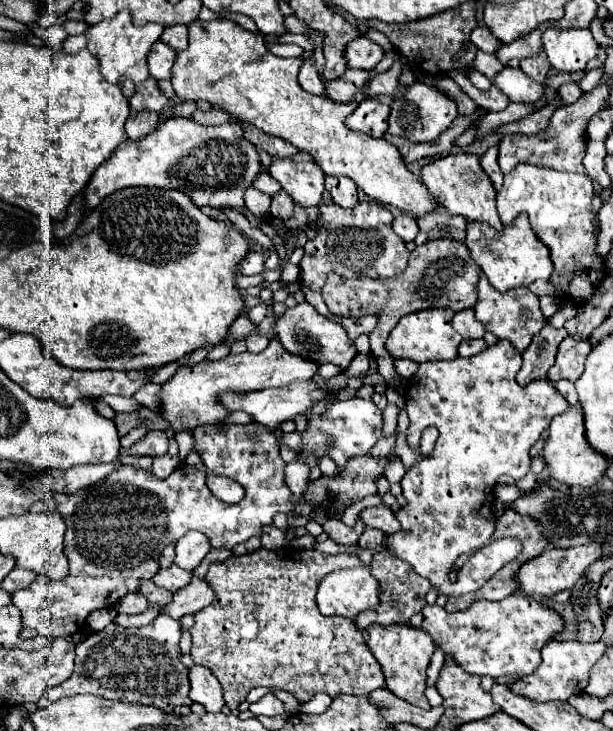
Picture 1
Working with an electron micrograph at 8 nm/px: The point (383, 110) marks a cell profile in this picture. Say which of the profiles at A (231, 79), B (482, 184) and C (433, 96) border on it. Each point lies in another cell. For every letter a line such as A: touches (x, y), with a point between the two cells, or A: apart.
A: touches (359, 131)
B: apart
C: touches (390, 107)

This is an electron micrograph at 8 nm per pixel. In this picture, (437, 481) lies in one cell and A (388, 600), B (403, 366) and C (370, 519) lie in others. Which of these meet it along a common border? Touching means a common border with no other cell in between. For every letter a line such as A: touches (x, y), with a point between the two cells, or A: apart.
A: touches (409, 565)
B: touches (415, 372)
C: touches (397, 530)

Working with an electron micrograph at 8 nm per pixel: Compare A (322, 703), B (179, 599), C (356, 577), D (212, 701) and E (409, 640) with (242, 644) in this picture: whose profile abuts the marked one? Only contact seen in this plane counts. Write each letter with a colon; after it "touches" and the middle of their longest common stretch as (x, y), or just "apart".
A: touches (317, 693)
B: touches (213, 593)
C: touches (318, 586)
D: touches (217, 681)
E: touches (375, 658)

